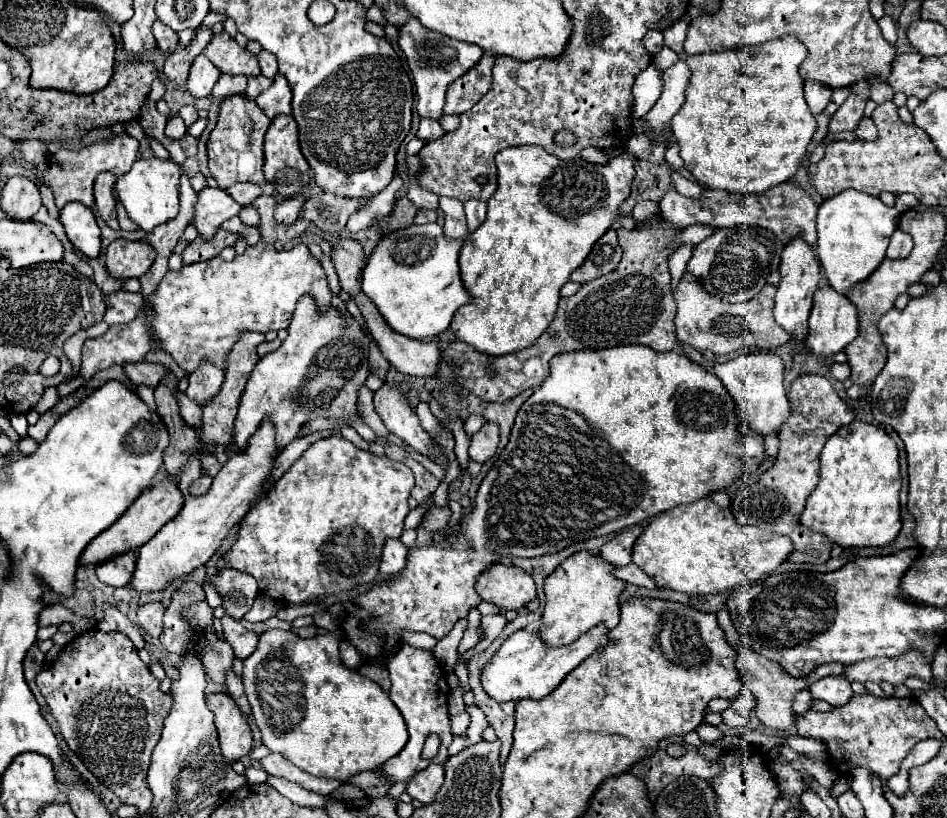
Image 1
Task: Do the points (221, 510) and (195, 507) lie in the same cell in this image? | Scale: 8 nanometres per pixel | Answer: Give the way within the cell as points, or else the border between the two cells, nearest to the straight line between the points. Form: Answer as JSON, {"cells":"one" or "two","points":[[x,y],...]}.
{"cells":"one","points":[[207,510]]}

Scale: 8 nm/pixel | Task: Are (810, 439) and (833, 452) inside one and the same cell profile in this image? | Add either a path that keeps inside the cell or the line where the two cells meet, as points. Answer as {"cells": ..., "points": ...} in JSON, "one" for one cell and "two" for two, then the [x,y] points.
{"cells":"two","points":[[808,501],[810,494],[816,489],[819,482],[821,470],[820,454],[828,438],[833,436],[842,426],[850,425],[859,417]]}

